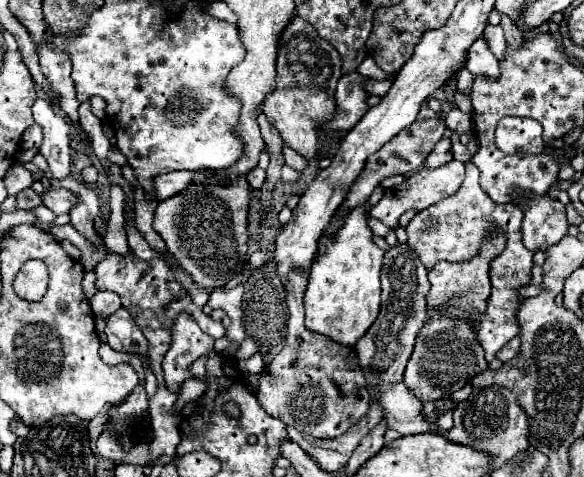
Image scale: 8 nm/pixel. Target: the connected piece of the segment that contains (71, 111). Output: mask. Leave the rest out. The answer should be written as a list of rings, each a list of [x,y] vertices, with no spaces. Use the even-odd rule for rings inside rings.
[[[48,37],[46,43],[42,43],[38,49],[40,53],[40,67],[42,73],[48,75],[48,83],[54,91],[54,95],[58,97],[58,105],[60,111],[74,123],[80,125],[78,121],[78,107],[80,101],[76,99],[76,91],[74,91],[74,83],[70,79],[70,61],[68,55],[56,51],[50,43],[52,37]]]

